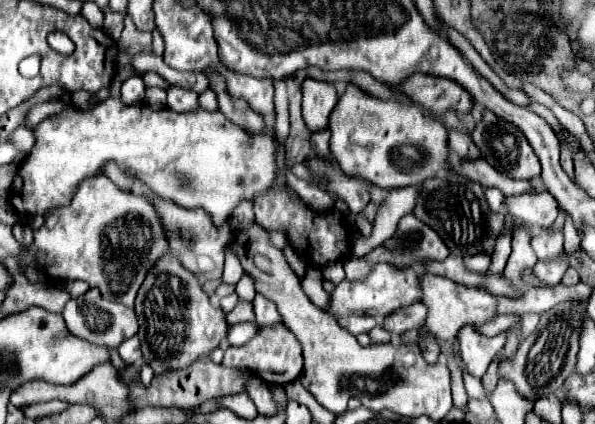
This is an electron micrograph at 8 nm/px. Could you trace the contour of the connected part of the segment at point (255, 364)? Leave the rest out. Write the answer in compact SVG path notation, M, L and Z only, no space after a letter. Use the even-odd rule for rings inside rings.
M277 323L277 325L271 325L271 327L259 327L257 335L251 341L247 341L245 345L229 347L225 351L225 359L223 359L221 365L223 367L245 367L251 373L263 377L263 381L287 385L287 383L291 383L299 377L303 357L301 357L301 349L299 349L299 343L297 343L295 335L283 323Z

